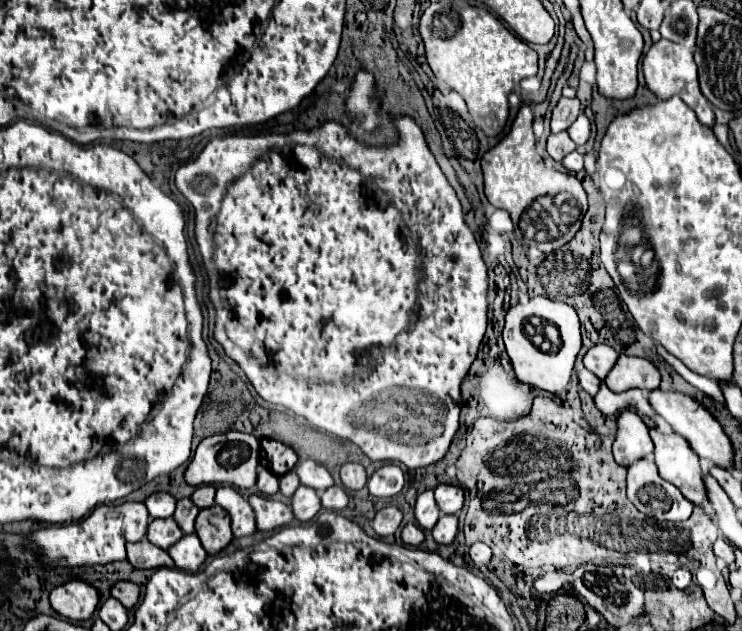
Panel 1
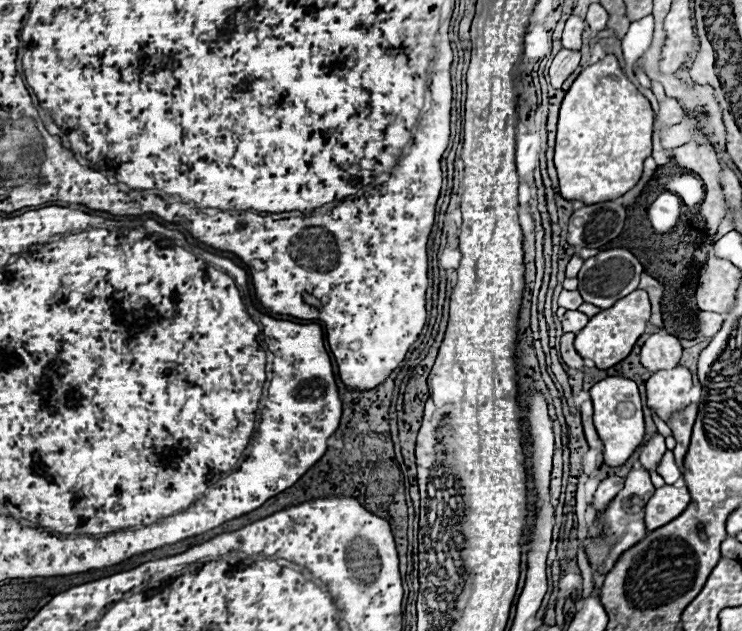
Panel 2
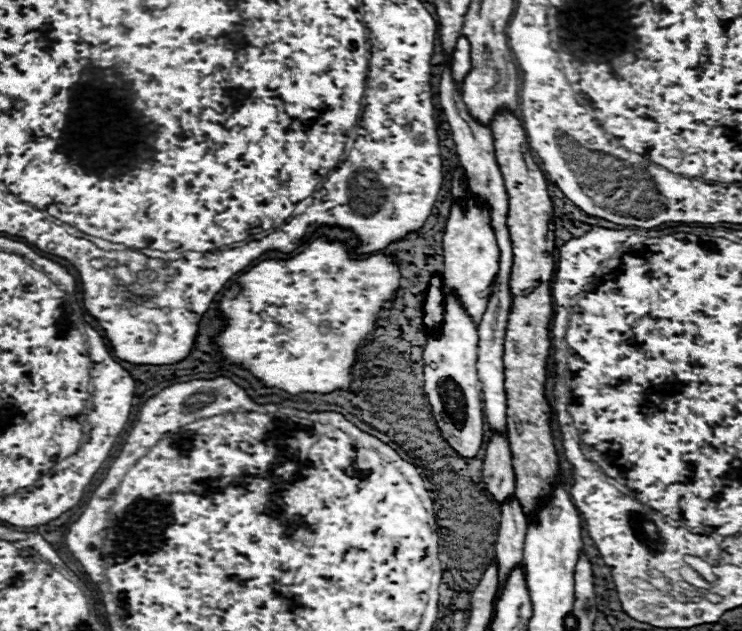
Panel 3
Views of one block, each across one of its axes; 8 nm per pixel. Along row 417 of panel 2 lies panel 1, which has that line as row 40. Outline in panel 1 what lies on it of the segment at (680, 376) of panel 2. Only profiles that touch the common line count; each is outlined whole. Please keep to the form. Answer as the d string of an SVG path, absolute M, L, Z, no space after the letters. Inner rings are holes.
M660 38L658 42L654 42L650 46L650 50L644 56L642 62L642 70L644 70L644 78L648 88L662 100L678 94L698 116L698 120L706 126L714 124L714 112L712 112L712 104L704 98L704 94L700 92L698 86L698 72L696 72L696 62L692 58L692 52L684 46L684 44L674 44L666 38Z

